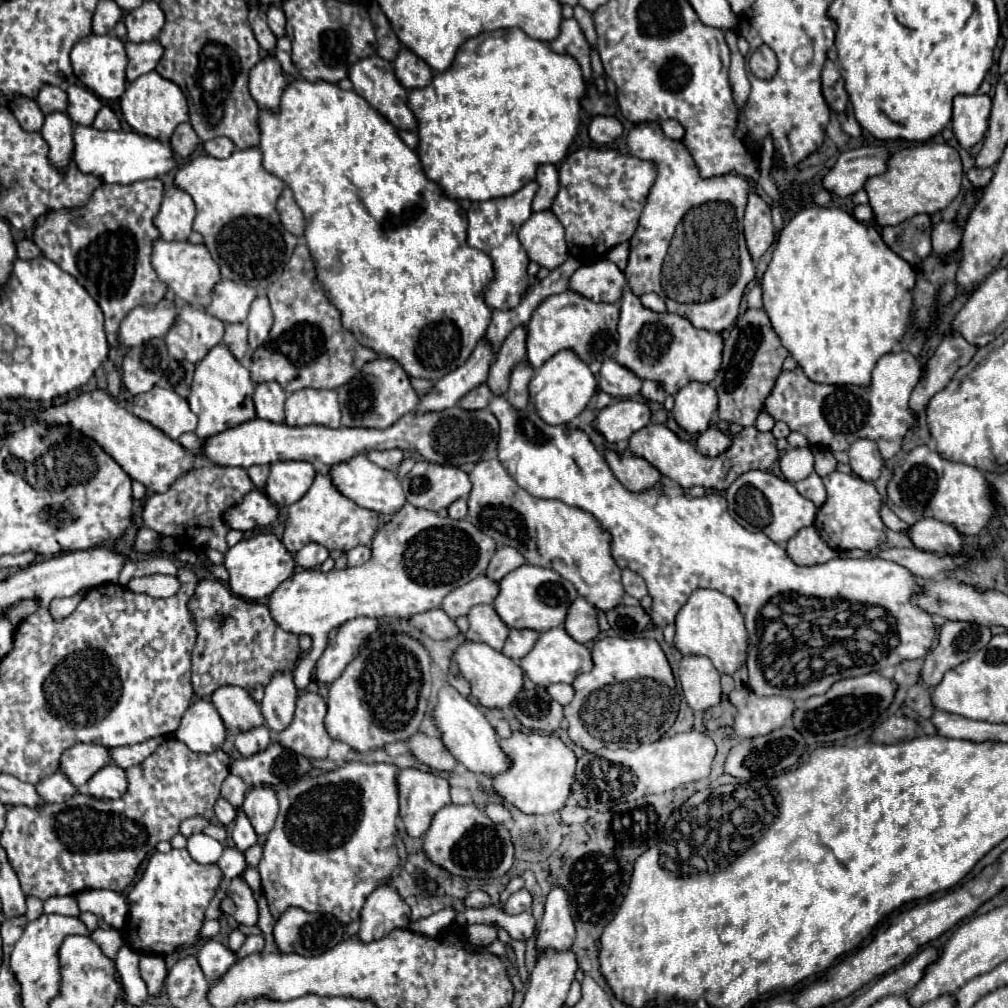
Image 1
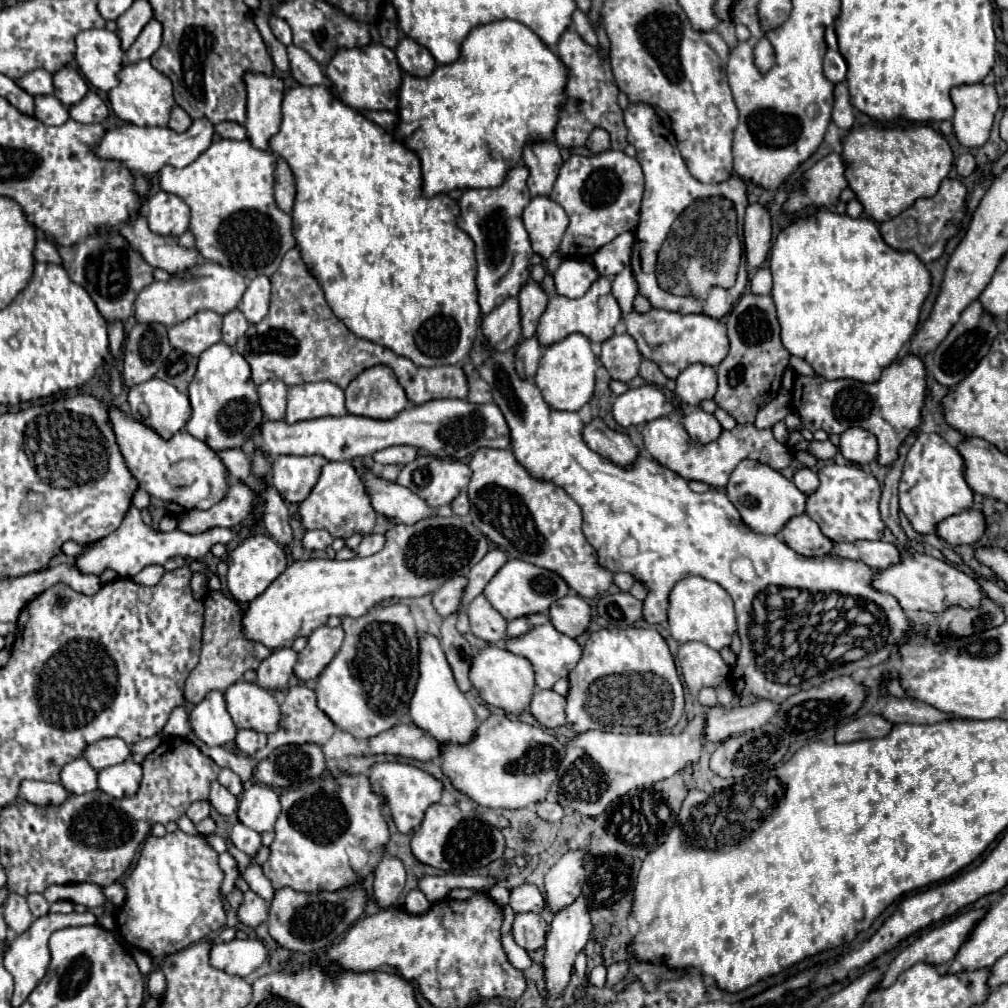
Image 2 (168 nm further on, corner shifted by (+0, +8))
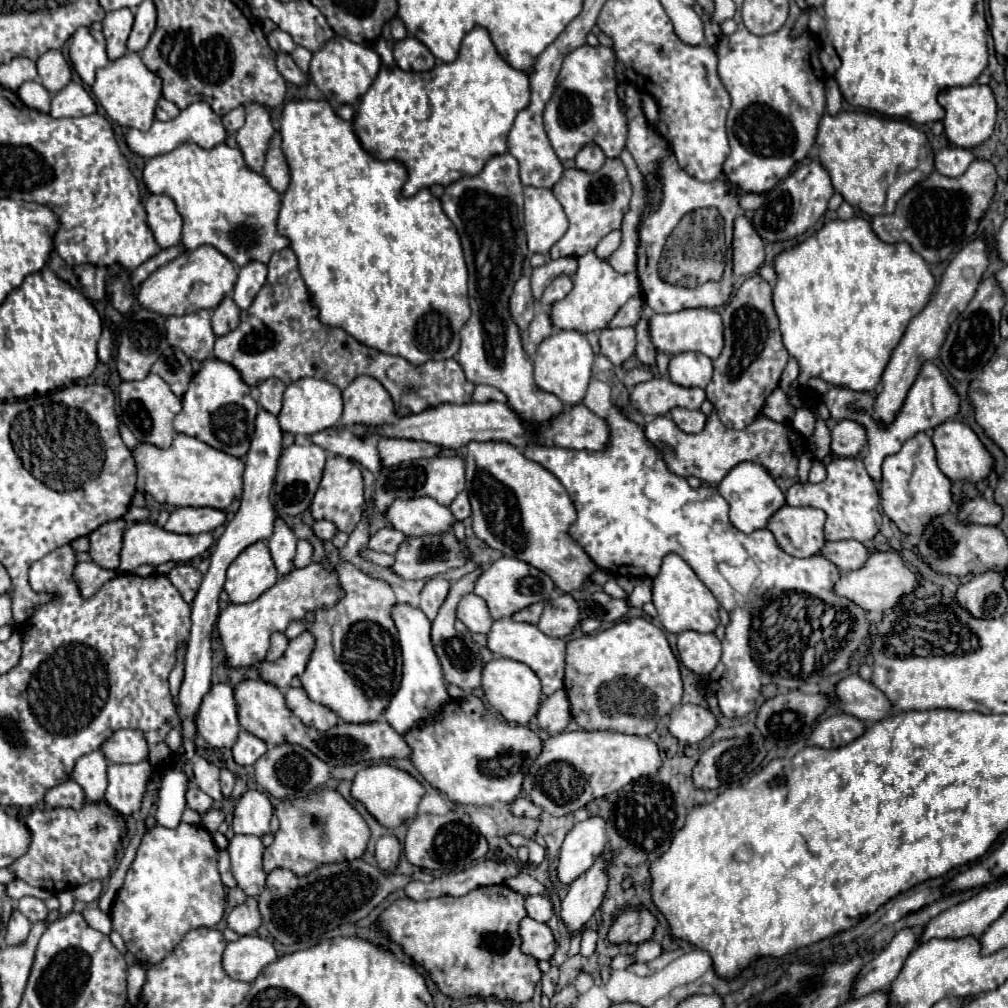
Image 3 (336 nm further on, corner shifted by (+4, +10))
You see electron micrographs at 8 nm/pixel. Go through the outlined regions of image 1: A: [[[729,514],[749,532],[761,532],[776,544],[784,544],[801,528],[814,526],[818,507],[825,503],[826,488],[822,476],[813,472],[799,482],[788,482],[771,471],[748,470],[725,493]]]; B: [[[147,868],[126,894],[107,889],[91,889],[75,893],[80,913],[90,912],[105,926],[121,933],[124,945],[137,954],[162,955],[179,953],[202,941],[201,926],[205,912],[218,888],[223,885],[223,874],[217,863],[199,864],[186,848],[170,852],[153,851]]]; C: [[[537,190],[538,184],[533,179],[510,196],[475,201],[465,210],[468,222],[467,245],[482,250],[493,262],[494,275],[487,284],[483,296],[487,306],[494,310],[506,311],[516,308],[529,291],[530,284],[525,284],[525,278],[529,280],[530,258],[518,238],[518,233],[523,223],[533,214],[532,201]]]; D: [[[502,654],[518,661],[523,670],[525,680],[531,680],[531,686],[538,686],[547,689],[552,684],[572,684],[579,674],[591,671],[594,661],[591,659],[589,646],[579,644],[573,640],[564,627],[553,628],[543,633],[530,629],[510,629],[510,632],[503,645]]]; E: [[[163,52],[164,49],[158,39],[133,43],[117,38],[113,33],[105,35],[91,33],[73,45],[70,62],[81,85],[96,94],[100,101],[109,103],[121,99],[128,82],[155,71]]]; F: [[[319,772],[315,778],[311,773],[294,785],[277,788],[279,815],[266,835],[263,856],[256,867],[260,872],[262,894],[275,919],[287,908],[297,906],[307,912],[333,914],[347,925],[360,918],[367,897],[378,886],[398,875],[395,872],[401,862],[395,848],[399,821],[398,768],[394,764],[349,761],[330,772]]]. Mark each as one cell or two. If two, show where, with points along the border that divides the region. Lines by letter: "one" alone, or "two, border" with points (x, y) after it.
A: two, border (794, 483), (794, 487), (817, 507)
B: two, border (125, 894), (124, 899), (128, 911), (123, 924), (118, 930)
C: one
D: two, border (540, 633), (532, 647), (523, 657), (517, 660)
E: two, border (125, 40), (123, 42), (127, 58), (125, 78), (128, 81)
F: one

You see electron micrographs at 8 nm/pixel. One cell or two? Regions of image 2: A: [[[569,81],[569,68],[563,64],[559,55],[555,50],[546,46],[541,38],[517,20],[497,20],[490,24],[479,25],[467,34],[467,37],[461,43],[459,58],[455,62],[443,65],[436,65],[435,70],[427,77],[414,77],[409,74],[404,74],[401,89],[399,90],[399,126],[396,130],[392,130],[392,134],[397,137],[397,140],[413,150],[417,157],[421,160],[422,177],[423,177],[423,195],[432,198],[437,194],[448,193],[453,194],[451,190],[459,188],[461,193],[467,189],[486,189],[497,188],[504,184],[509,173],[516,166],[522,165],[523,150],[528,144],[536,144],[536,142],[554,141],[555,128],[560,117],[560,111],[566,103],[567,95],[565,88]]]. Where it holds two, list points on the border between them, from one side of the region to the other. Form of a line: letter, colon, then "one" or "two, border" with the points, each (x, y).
A: one

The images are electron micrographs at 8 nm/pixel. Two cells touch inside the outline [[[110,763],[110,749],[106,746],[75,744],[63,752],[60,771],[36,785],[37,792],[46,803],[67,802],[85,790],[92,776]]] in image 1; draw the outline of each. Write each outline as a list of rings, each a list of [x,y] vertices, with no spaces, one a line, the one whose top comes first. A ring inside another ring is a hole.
[[[80,743],[63,752],[60,771],[69,777],[74,786],[83,791],[92,776],[110,763],[110,749],[106,746]]]
[[[61,771],[55,772],[36,785],[37,792],[42,801],[46,803],[67,802],[74,795],[82,792],[77,786],[70,782],[69,777]]]

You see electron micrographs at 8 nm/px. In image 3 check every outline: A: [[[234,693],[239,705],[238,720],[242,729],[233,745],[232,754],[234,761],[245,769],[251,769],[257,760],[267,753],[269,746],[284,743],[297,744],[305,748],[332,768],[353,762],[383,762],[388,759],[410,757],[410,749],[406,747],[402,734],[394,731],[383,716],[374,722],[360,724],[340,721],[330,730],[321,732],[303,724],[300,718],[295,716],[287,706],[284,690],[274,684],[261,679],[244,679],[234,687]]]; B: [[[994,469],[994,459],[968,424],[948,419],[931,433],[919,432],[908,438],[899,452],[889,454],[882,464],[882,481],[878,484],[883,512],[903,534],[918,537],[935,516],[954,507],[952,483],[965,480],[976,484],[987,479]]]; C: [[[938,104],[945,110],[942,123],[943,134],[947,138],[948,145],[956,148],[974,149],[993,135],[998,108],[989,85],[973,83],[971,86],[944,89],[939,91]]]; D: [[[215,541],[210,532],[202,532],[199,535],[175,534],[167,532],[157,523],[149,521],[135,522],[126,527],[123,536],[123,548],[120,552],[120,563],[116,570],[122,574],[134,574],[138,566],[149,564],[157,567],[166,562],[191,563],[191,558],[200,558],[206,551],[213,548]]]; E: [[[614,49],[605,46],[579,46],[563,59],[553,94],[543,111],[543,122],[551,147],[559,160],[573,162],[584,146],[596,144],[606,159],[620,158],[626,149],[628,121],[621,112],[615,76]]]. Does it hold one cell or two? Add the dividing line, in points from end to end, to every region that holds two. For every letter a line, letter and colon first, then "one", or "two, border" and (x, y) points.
A: two, border (242, 729), (246, 729), (269, 745)
B: two, border (930, 434), (936, 465), (952, 482)
C: one
D: one
E: one

